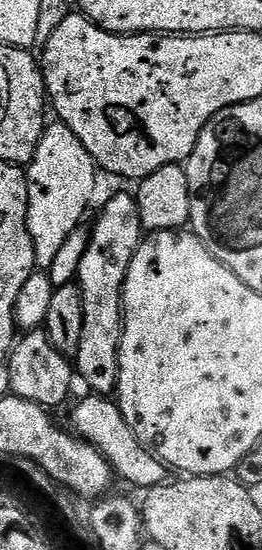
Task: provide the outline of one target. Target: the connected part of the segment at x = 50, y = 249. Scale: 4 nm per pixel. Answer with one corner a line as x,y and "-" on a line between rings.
53,121
46,126
43,137
35,149
35,157
27,164
27,174
29,176
27,229
31,233
31,241
35,245
37,267
48,269
51,261
55,261
63,241
67,241
67,237
71,237
71,233
75,233
75,229
82,226
81,218
88,213
89,202
92,201
93,194
97,191
99,168
91,157
91,153
87,153
87,149
83,149
83,141
79,137
75,137
73,130
66,123

